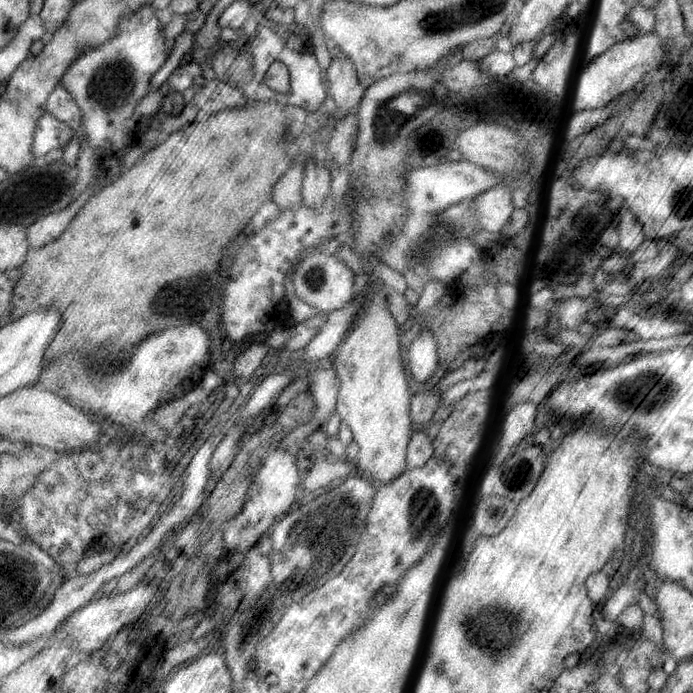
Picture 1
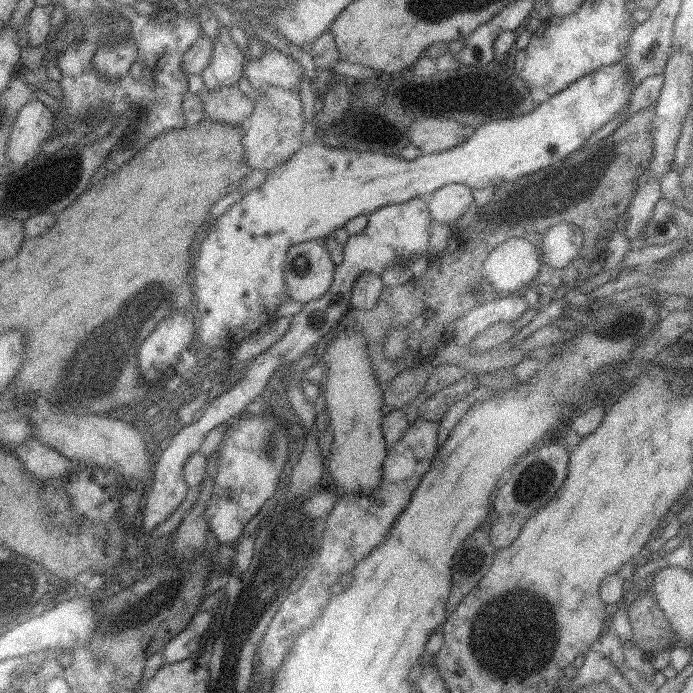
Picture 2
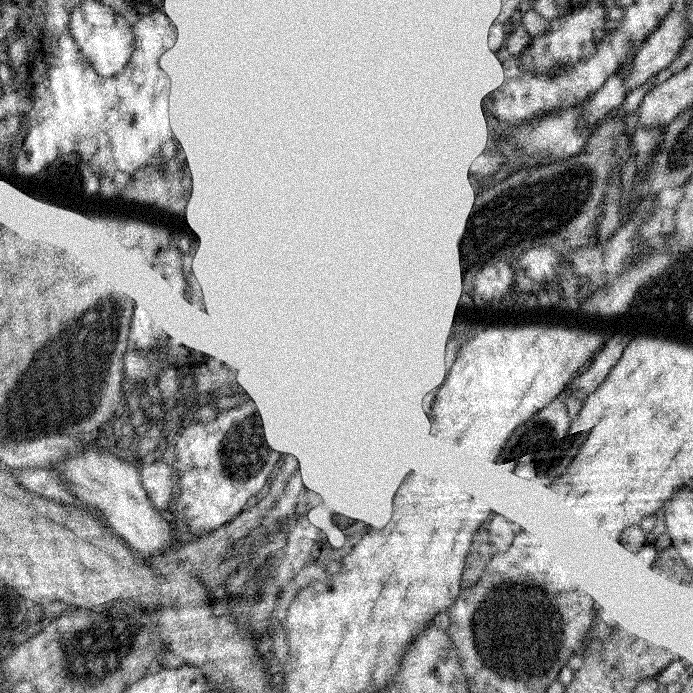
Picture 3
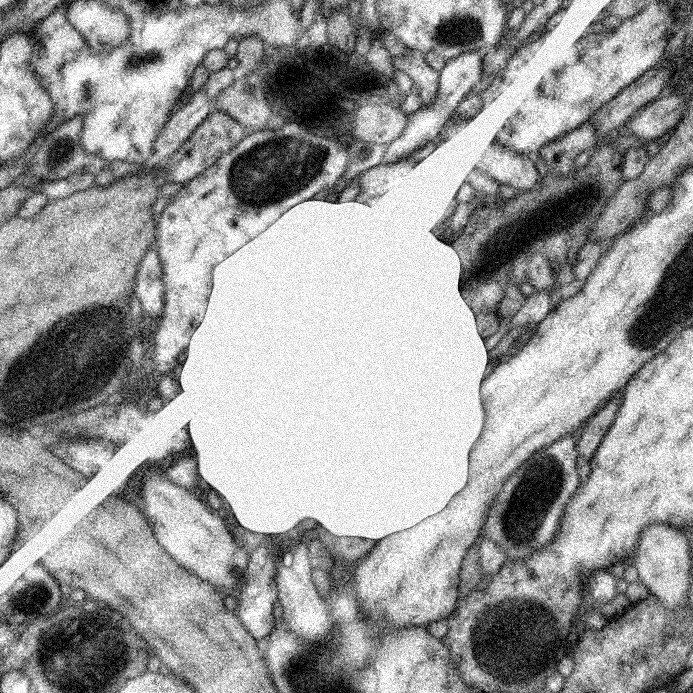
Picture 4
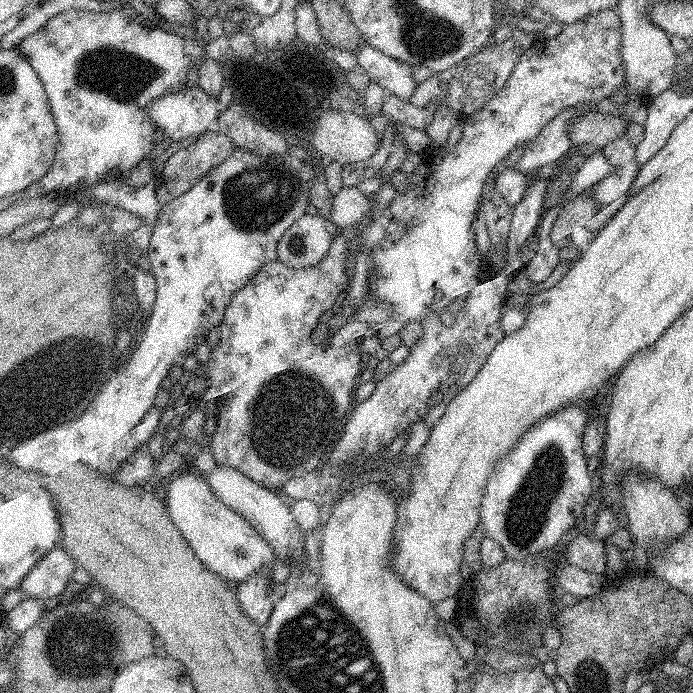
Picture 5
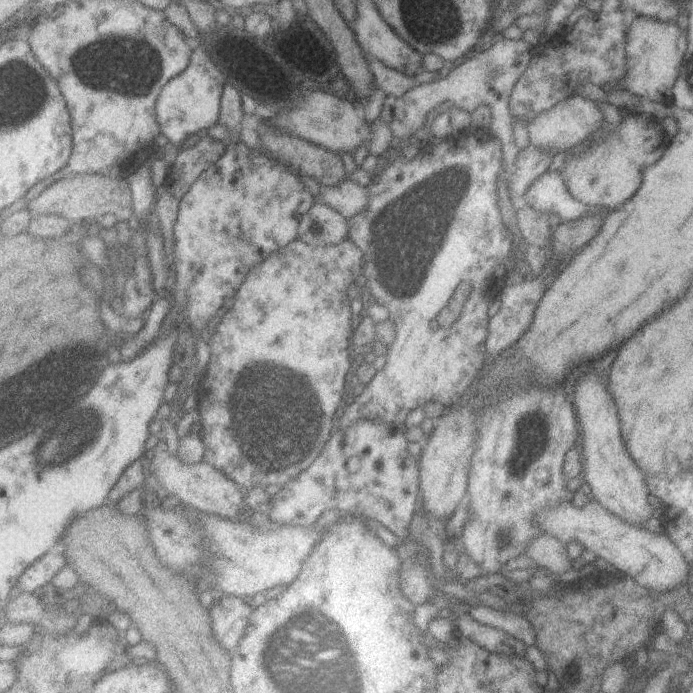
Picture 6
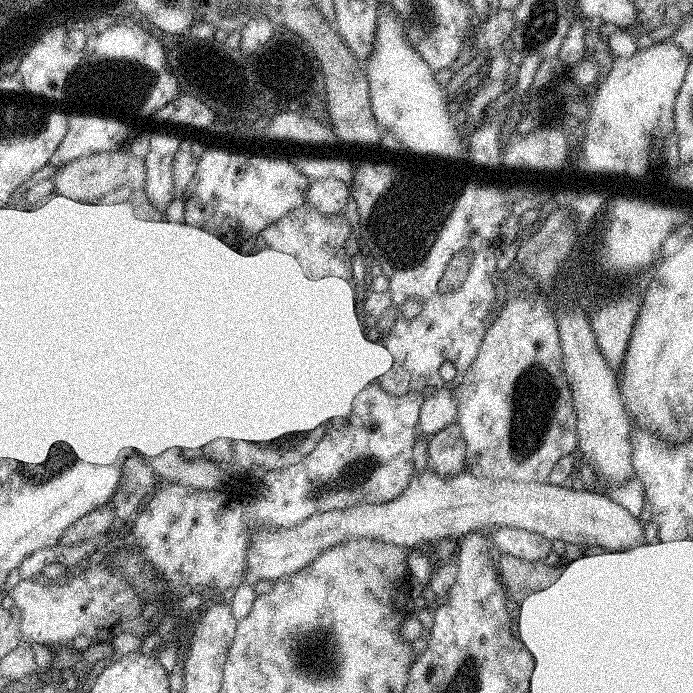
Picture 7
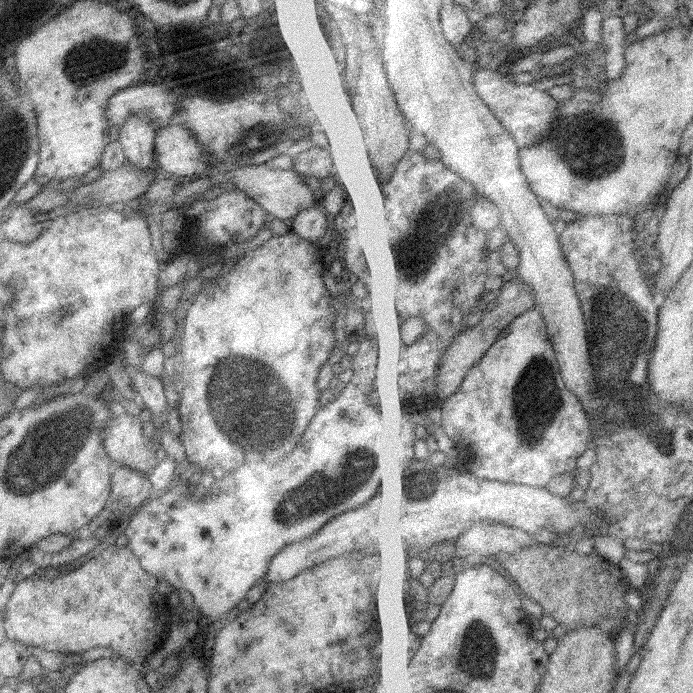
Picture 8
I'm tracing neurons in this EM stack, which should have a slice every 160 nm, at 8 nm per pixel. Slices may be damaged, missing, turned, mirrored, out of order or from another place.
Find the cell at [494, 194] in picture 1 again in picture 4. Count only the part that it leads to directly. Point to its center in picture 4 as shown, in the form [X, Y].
[383, 179]

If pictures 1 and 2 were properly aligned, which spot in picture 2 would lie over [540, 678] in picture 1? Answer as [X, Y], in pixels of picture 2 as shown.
[559, 684]

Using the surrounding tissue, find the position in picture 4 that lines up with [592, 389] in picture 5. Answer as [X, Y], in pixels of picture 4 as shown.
[585, 407]

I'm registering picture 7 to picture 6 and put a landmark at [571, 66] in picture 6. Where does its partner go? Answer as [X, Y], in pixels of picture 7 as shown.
[567, 89]

